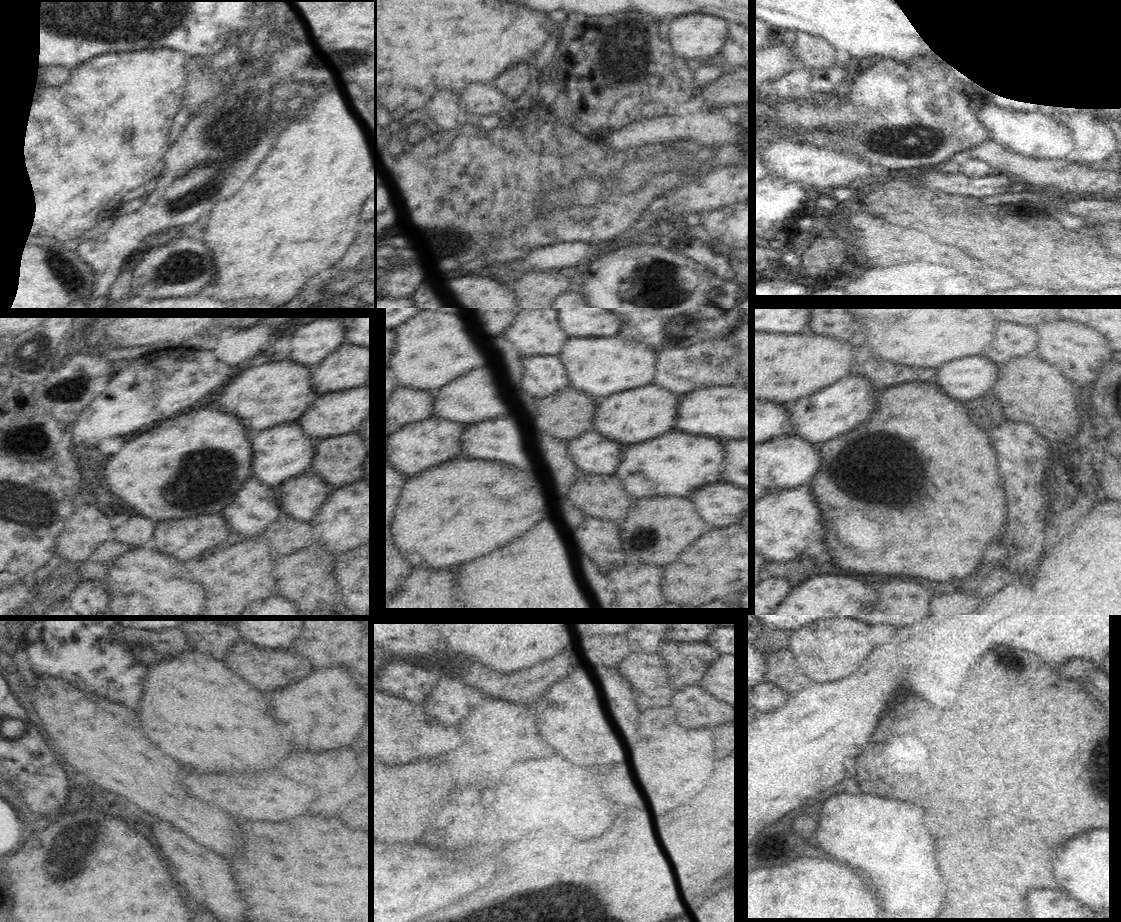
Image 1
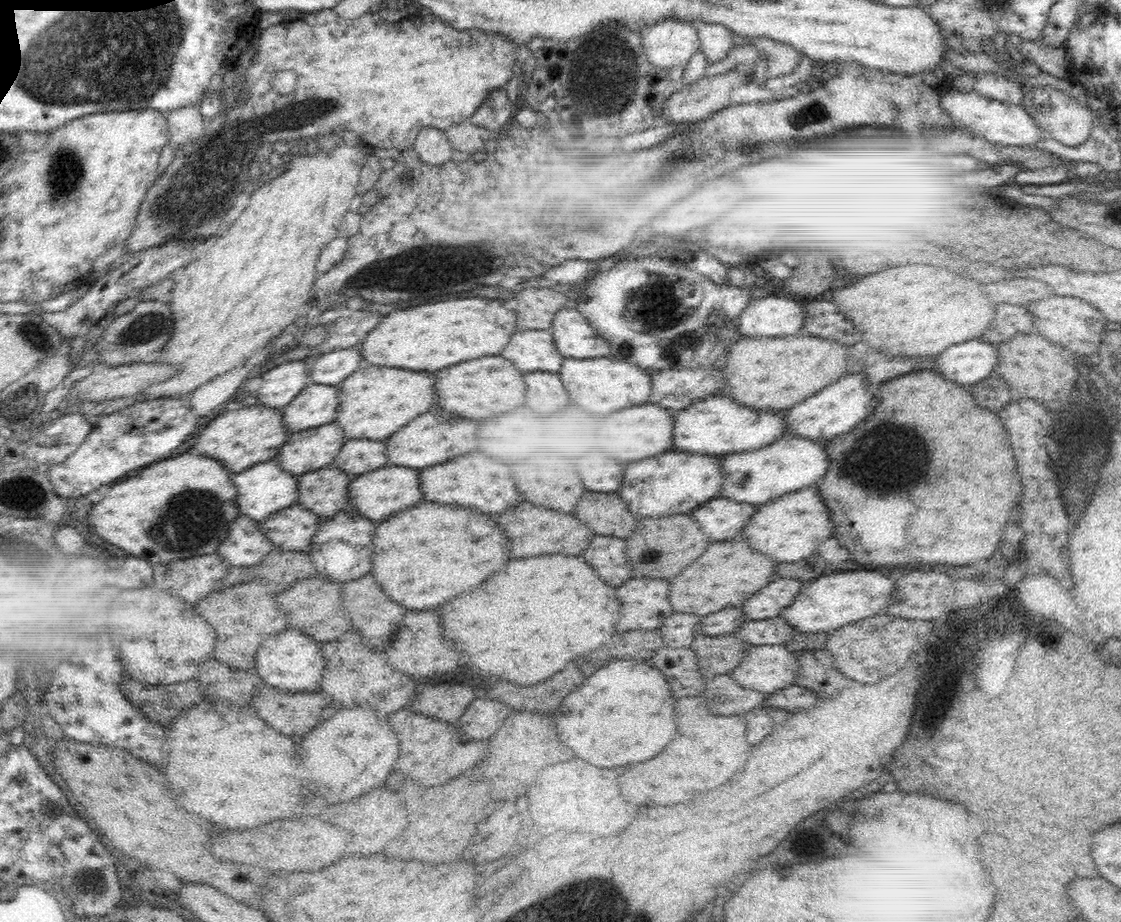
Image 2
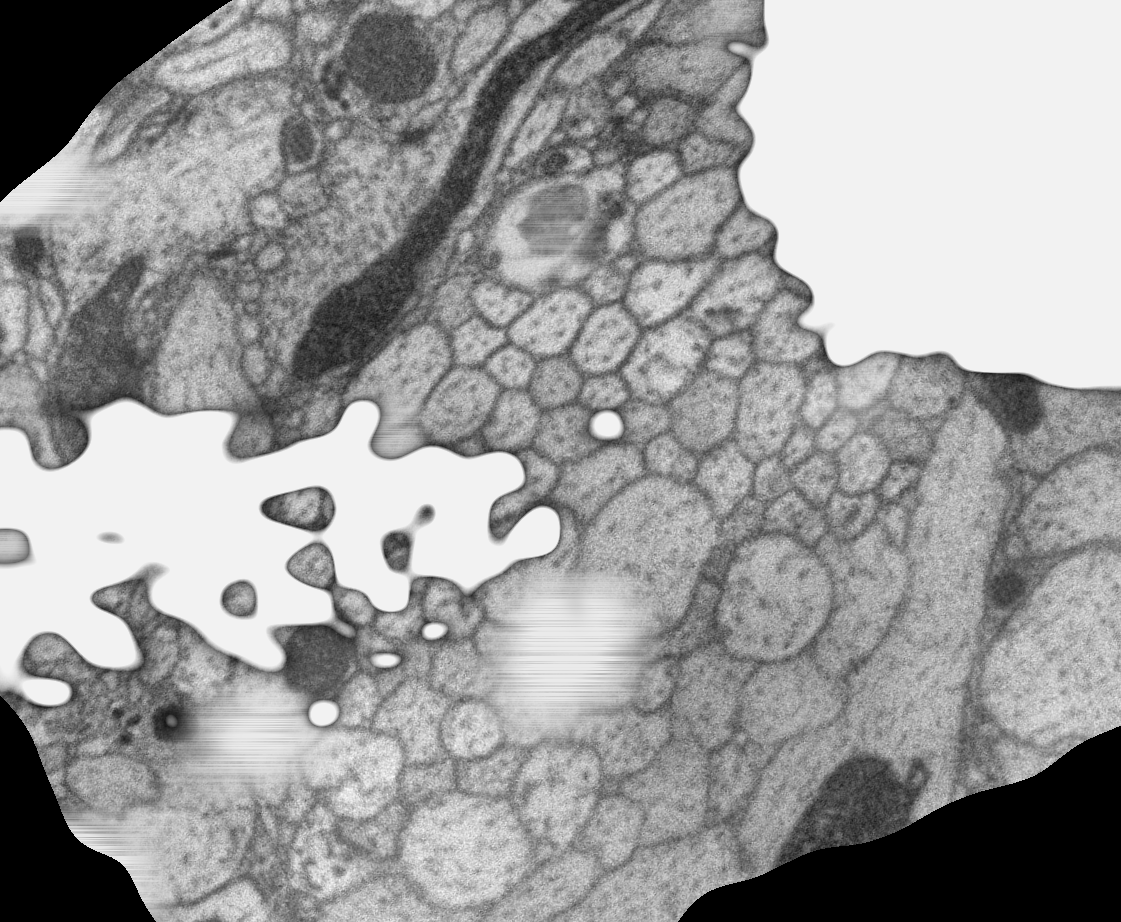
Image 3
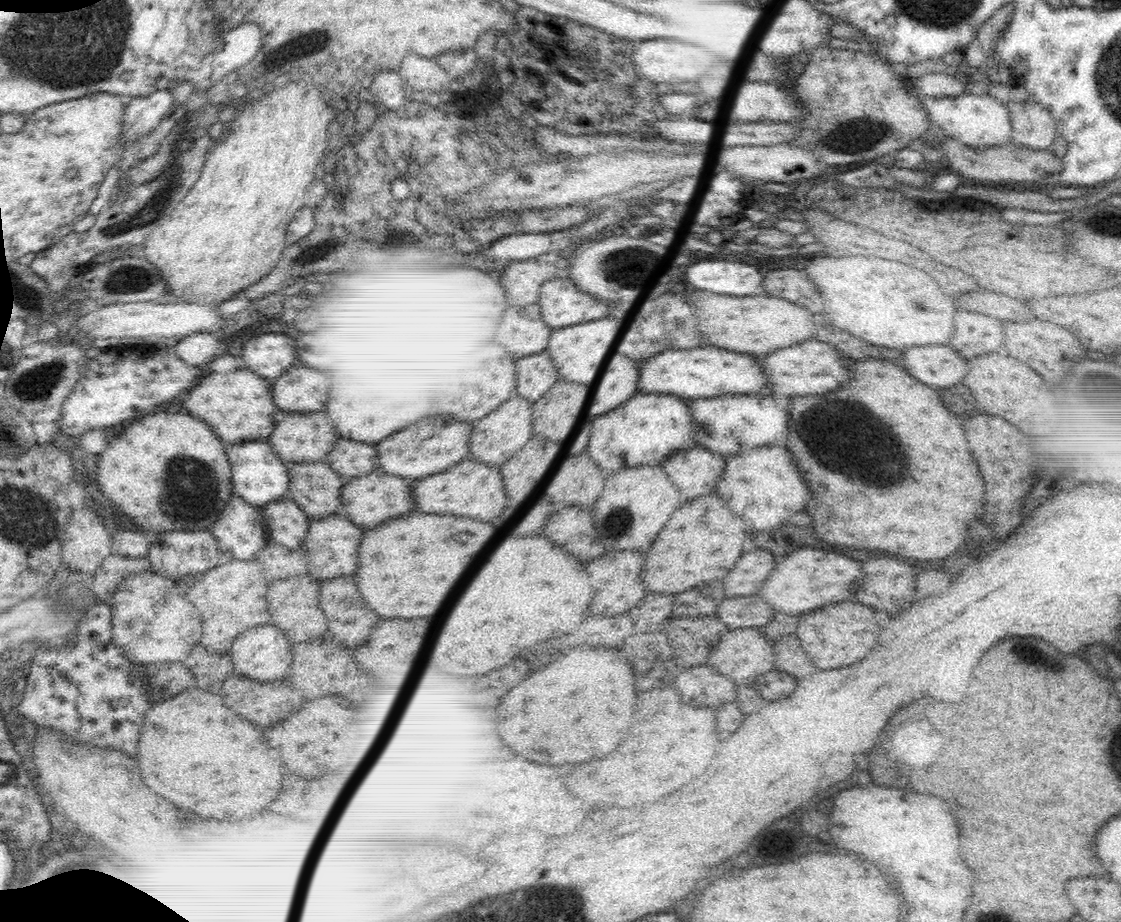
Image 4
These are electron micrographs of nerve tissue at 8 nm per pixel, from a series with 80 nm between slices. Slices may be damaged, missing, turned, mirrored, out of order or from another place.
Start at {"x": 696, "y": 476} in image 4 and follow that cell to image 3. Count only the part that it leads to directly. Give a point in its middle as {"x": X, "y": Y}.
{"x": 731, "y": 356}

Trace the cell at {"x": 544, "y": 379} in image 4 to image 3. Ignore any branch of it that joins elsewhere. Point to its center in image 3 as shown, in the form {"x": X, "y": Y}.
{"x": 513, "y": 367}

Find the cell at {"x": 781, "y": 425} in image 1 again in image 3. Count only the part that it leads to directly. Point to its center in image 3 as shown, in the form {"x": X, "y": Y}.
{"x": 659, "y": 290}

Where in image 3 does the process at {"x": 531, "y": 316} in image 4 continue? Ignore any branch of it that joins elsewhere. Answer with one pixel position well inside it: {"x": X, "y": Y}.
{"x": 474, "y": 342}

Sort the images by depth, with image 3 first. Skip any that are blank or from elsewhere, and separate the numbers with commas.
3, 2, 1, 4

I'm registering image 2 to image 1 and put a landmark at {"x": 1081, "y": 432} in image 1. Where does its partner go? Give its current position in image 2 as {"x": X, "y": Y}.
{"x": 1096, "y": 406}

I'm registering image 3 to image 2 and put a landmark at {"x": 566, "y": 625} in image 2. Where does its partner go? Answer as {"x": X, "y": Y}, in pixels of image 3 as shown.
{"x": 678, "y": 541}

